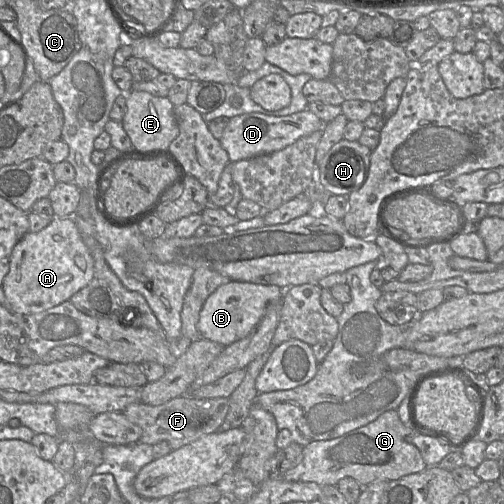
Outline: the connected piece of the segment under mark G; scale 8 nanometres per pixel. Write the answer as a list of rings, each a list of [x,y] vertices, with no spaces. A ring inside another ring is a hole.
[[[396,410],[381,414],[371,423],[331,440],[320,440],[303,446],[303,459],[281,477],[288,481],[314,482],[320,486],[335,485],[345,477],[355,479],[362,487],[374,481],[392,481],[427,468],[420,451],[411,443],[413,430],[404,425]]]

